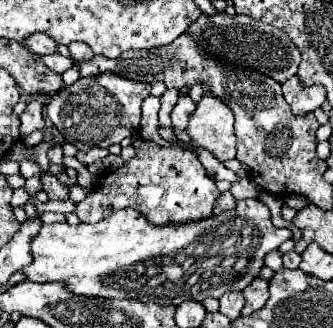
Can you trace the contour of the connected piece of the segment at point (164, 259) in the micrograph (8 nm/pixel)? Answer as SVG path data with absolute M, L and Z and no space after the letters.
M244 199L244 201L238 201L238 207L230 213L222 213L222 215L216 215L216 217L208 217L208 219L200 219L200 221L186 221L186 223L176 223L176 225L152 225L142 213L134 211L134 209L120 209L112 215L108 215L106 219L102 219L100 223L80 223L76 227L68 225L68 223L52 223L52 225L42 225L40 233L34 237L32 241L32 265L28 265L24 271L24 275L30 279L30 281L60 281L60 283L66 283L70 285L70 289L74 289L74 293L78 295L84 295L84 297L106 297L106 299L138 299L138 301L144 301L144 303L162 303L162 305L178 305L182 301L188 301L188 299L194 299L194 301L204 301L206 297L214 297L214 299L220 299L224 293L228 291L244 291L258 275L260 275L260 269L264 267L264 257L266 253L278 249L286 239L292 237L292 231L290 229L276 229L270 221L270 209L258 201L258 199Z

